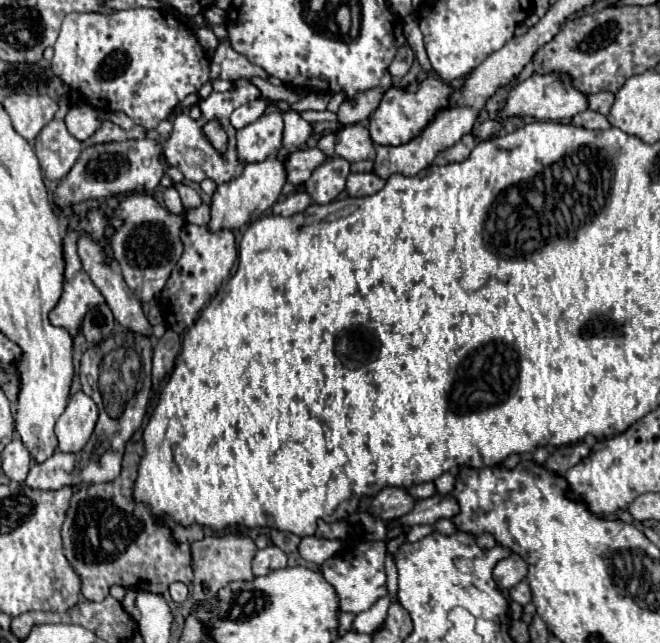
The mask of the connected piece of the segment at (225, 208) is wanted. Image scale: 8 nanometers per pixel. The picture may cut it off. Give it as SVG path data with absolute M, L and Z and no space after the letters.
M268 158L264 162L244 166L244 172L238 178L220 184L216 188L216 192L212 194L208 228L212 232L218 232L218 230L238 230L238 228L248 226L250 222L258 220L260 214L278 200L284 184L286 184L284 162L280 162L276 158Z

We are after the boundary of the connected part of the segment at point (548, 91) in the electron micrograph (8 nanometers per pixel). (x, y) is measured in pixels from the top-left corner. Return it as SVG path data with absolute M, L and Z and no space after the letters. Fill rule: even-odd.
M548 72L548 74L532 74L528 80L516 84L508 96L504 110L500 112L502 118L508 116L532 116L536 120L570 120L578 112L588 108L588 98L580 90L574 88L568 74Z

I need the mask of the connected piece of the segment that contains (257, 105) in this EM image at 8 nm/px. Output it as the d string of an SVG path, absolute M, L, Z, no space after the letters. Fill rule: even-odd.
M254 100L254 102L242 104L240 108L236 108L236 110L230 114L230 124L232 124L236 130L240 130L240 128L252 124L254 120L258 120L258 118L264 114L266 106L268 106L268 104L266 104L264 100Z

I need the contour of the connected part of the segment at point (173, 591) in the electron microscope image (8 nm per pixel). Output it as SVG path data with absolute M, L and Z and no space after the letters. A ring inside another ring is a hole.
M172 582L170 584L170 596L174 602L184 602L188 598L188 586L182 582Z

